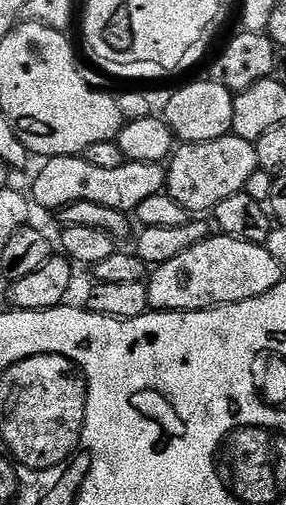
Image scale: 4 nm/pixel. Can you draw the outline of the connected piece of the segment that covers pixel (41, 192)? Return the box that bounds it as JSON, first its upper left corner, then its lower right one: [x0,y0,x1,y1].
[29,155,167,213]

